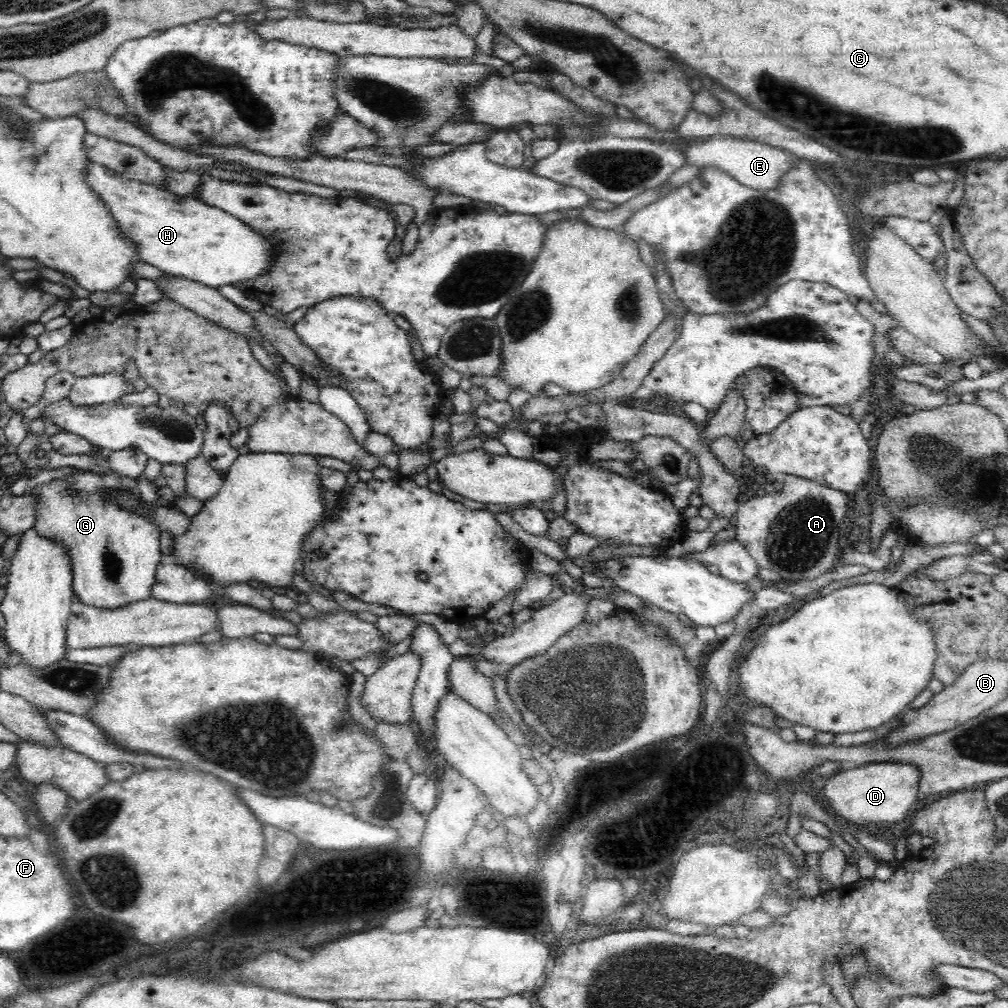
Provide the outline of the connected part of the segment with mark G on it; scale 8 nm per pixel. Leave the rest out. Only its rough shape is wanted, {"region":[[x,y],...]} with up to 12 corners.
{"region":[[74,468],[32,490],[35,529],[67,550],[72,590],[114,610],[152,597],[154,481]]}

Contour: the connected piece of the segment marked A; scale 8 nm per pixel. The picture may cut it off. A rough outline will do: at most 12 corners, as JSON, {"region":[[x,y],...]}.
{"region":[[794,475],[744,498],[736,541],[787,582],[834,567],[847,494]]}

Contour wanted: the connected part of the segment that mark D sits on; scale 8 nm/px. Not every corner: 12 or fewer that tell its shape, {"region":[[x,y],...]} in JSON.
{"region":[[871,762],[820,783],[860,828],[906,818],[920,769]]}

